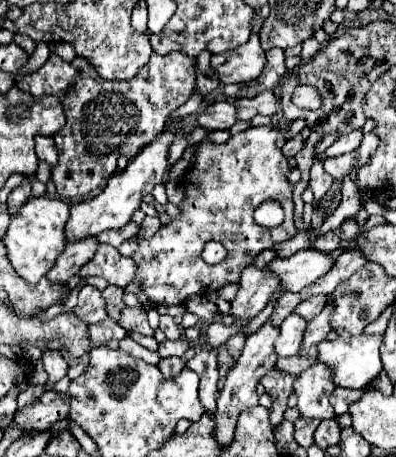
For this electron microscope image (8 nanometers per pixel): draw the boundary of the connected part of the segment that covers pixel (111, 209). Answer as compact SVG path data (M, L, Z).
M163 130L155 138L155 142L151 146L141 150L135 156L135 160L127 164L127 168L123 172L117 172L115 176L109 178L105 190L99 196L93 196L89 200L73 204L71 210L69 210L69 222L65 224L67 242L79 242L79 240L97 236L103 230L125 226L129 222L131 214L139 208L141 196L149 194L153 190L153 186L161 184L165 174L169 172L169 166L167 166L167 148L173 142L173 138L175 138L175 130Z

